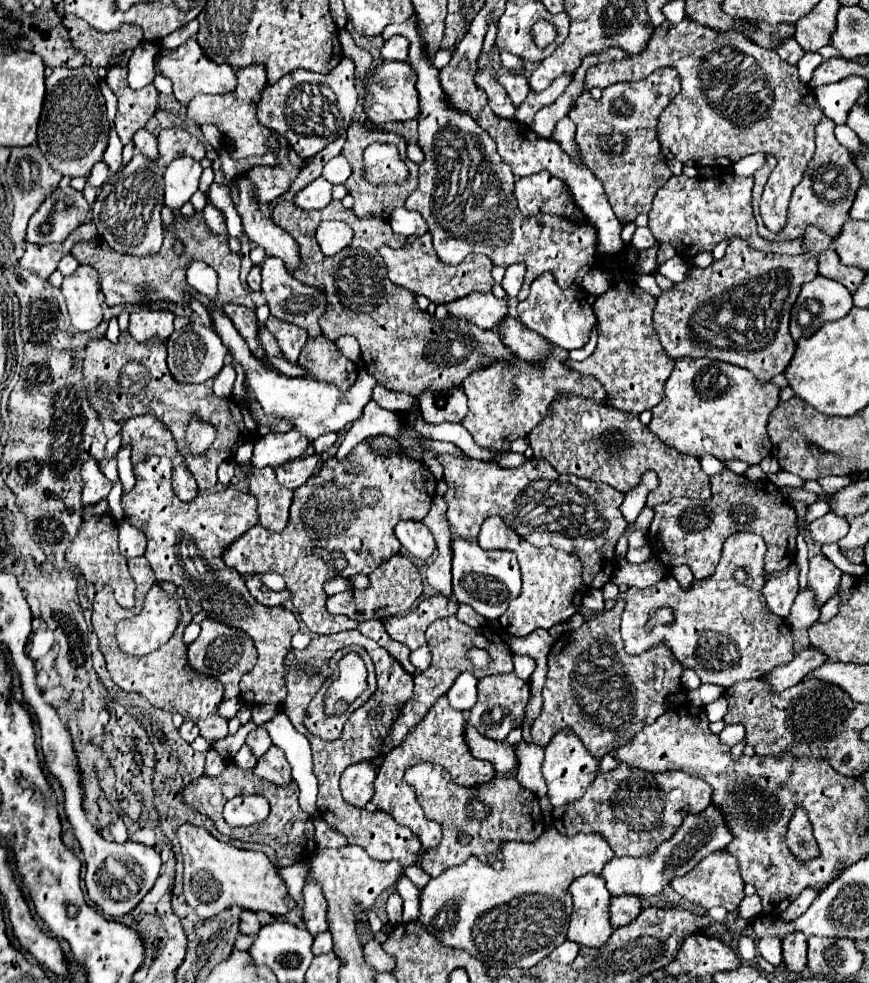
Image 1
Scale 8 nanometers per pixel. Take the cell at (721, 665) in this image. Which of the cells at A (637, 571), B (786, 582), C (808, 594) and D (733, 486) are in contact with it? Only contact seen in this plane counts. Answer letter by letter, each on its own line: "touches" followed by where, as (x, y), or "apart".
A: touches (648, 587)
B: touches (765, 602)
C: touches (788, 624)
D: touches (721, 553)

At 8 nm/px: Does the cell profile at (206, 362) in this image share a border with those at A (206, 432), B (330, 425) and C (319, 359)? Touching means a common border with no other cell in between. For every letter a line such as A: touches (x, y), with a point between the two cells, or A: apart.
A: apart
B: touches (221, 341)
C: apart

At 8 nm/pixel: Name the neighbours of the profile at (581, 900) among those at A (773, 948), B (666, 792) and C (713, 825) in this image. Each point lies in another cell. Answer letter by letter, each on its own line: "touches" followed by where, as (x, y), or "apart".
A: apart
B: apart
C: touches (605, 885)

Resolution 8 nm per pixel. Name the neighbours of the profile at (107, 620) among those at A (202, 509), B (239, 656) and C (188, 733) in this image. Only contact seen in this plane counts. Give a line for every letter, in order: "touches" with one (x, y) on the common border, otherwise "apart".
A: touches (167, 581)
B: touches (222, 686)
C: touches (194, 724)

